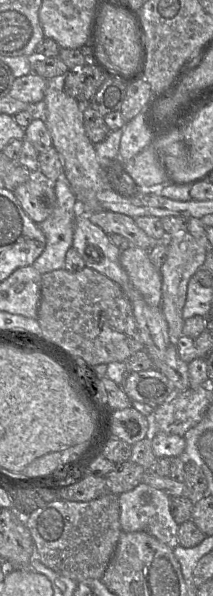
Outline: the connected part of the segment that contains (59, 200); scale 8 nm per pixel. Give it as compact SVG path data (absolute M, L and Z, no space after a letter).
M64 173L57 178L54 186L56 206L47 219L38 223L46 245L32 266L45 274L64 268L65 255L72 246L74 227L79 215L78 202Z

